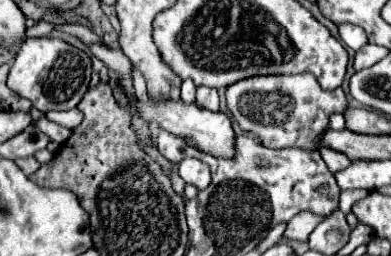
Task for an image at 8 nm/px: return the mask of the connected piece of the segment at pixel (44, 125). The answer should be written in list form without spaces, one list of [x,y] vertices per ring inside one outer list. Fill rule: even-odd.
[[[42,116],[42,118],[36,122],[36,126],[38,126],[44,134],[48,134],[52,142],[58,142],[58,144],[66,142],[66,138],[70,138],[70,134],[72,134],[72,130],[70,130],[70,128],[60,126],[60,124],[56,124],[56,122],[48,120],[46,116]]]

